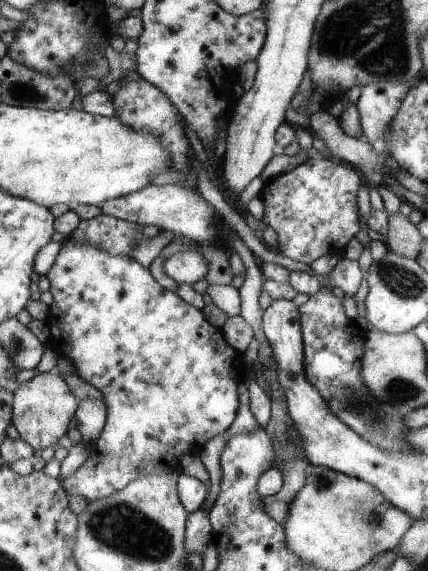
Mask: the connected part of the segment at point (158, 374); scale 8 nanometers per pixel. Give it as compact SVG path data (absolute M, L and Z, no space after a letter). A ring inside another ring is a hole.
M68 237L64 241L59 259L57 259L55 267L49 271L48 277L52 284L51 291L55 296L55 303L50 307L47 319L52 331L50 344L61 357L71 359L75 363L77 373L83 379L105 393L107 397L105 401L109 405L110 412L103 436L97 441L97 447L100 449L96 454L90 456L83 468L64 482L68 494L81 495L87 501L98 501L122 491L129 483L133 483L145 475L159 475L159 473L171 473L176 470L181 472L183 455L187 455L187 453L201 454L209 441L213 441L215 437L223 434L235 423L239 409L241 409L241 383L246 383L248 380L249 365L246 357L228 343L224 329L215 327L207 319L207 315L203 313L202 309L188 303L177 292L165 289L155 279L150 267L145 267L143 263L139 263L131 255L115 255L115 253L103 251L103 247L99 247L95 243L81 243L75 237Z

